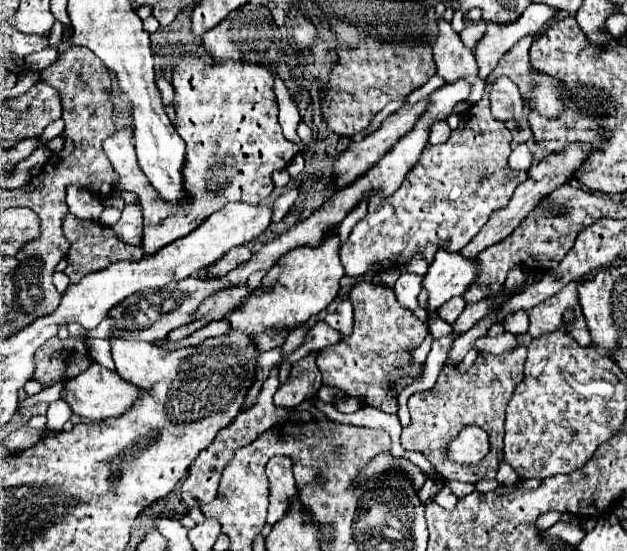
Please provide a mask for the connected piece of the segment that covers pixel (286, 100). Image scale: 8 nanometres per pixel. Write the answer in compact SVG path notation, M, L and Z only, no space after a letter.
M276 80L276 94L278 94L278 106L280 106L280 126L284 130L284 136L294 142L298 142L298 153L305 152L304 144L298 134L296 134L296 126L300 122L300 110L298 110L298 102L290 96L290 92L286 90L286 84L282 80Z

